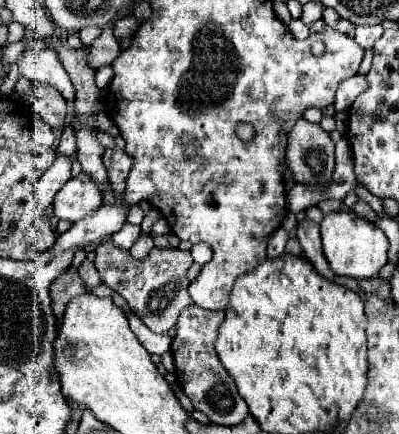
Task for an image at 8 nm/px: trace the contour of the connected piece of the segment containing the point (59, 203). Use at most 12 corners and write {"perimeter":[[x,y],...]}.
{"perimeter":[[87,174],[73,176],[55,194],[57,218],[75,222],[103,204]]}

